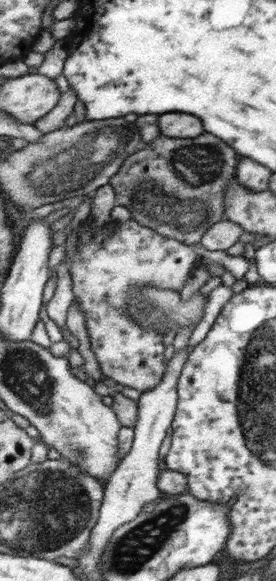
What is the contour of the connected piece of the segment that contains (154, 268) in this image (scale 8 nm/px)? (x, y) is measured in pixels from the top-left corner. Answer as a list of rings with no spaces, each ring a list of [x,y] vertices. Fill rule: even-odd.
[[[130,219],[120,223],[112,223],[119,228],[118,233],[111,231],[111,226],[105,229],[92,229],[88,221],[81,222],[74,228],[66,240],[66,256],[72,256],[69,263],[73,275],[73,286],[76,303],[84,313],[86,329],[101,372],[112,383],[127,385],[139,392],[152,390],[160,385],[167,371],[166,347],[164,336],[167,332],[165,325],[159,327],[142,327],[131,315],[127,315],[127,305],[131,302],[131,291],[142,286],[152,286],[160,289],[179,290],[184,287],[191,269],[198,265],[194,250],[170,236],[164,236],[151,227],[144,227],[139,221]]]

